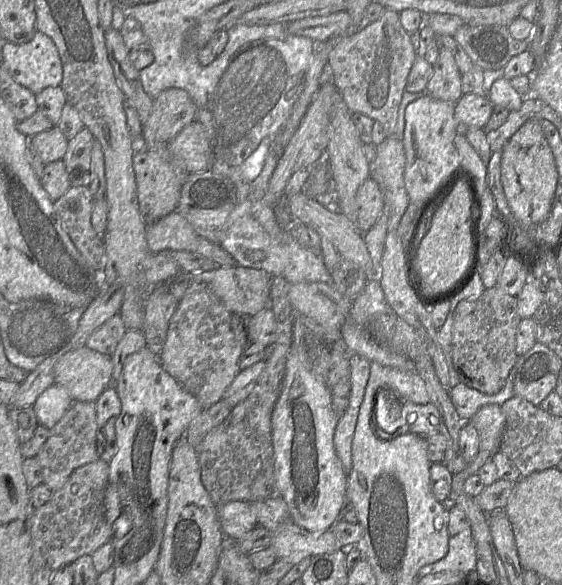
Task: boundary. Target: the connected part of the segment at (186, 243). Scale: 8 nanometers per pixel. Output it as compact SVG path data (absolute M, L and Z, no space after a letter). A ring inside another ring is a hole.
M177 211L147 225L145 237L149 253L163 250L187 251L212 260L216 266L238 266L234 258L219 244L200 237Z

